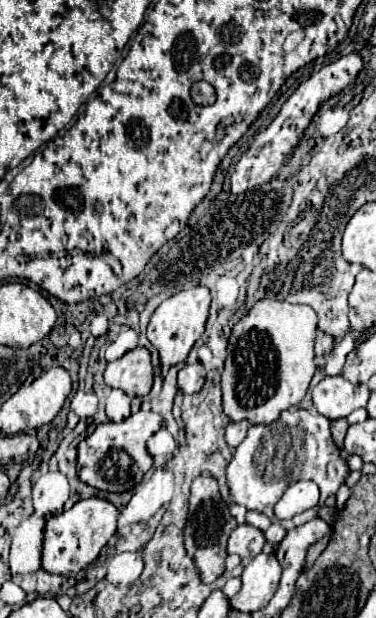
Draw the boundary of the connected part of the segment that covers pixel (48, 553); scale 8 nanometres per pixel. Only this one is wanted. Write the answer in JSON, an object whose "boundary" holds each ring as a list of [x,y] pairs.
{"boundary":[[[87,498],[79,500],[73,508],[53,516],[45,524],[45,540],[43,540],[43,568],[51,574],[71,574],[87,568],[97,560],[103,546],[107,546],[109,538],[117,530],[119,510],[105,498]]]}

